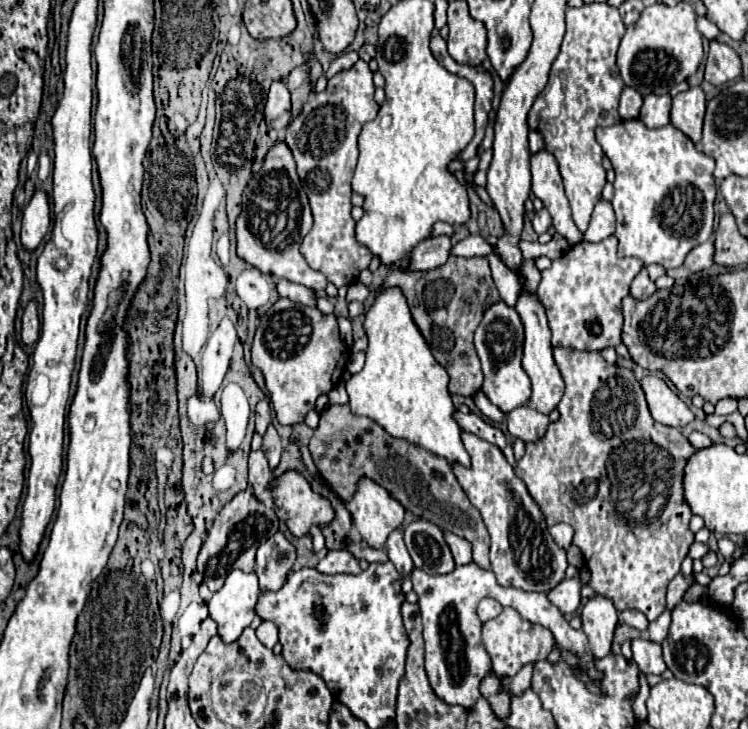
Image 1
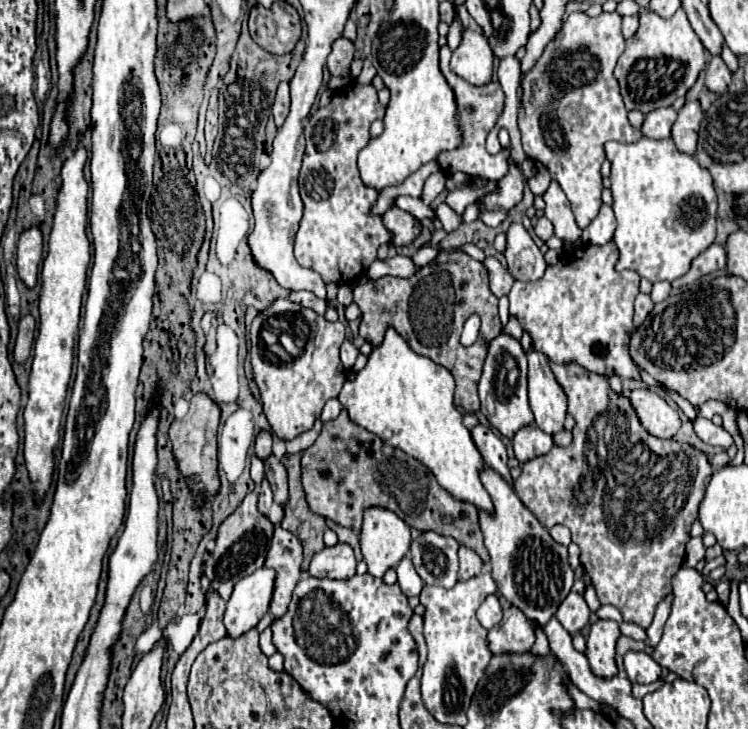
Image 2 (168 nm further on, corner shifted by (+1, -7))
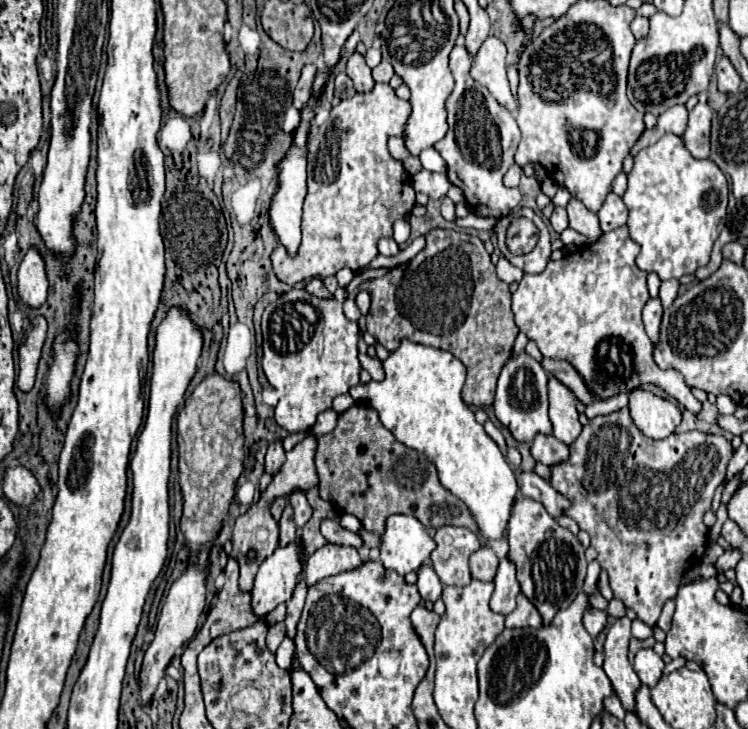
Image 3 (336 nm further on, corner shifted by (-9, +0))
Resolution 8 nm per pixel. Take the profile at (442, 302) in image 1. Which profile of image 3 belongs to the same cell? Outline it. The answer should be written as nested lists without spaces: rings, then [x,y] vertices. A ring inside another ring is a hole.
[[[430,230],[426,248],[408,264],[370,280],[372,298],[366,328],[386,350],[396,350],[402,338],[452,352],[468,370],[462,400],[468,406],[490,406],[494,402],[496,378],[508,360],[518,328],[510,308],[510,288],[498,280],[480,238],[456,230]]]

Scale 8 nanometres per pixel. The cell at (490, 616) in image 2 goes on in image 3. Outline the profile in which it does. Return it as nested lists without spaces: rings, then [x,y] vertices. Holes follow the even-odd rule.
[[[508,558],[500,560],[500,566],[498,566],[498,572],[494,578],[496,588],[490,598],[490,608],[502,616],[510,614],[516,608],[516,596],[518,596],[520,588],[518,588],[514,574],[516,574],[514,564]]]

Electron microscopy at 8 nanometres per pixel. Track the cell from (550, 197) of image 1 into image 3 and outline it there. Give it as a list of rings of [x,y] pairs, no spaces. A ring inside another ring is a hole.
[[[570,198],[566,210],[568,210],[568,218],[570,218],[570,228],[574,228],[576,232],[588,236],[592,242],[602,234],[600,226],[598,226],[598,216],[592,214],[588,208],[584,208],[584,204],[580,204],[580,200]]]

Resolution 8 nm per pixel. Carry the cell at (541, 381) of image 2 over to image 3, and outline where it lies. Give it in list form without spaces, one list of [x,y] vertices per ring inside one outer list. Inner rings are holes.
[[[556,376],[548,378],[548,398],[550,398],[550,422],[552,422],[552,434],[562,440],[564,444],[570,444],[578,438],[582,424],[578,422],[578,410],[576,410],[576,396],[570,388],[560,384]]]

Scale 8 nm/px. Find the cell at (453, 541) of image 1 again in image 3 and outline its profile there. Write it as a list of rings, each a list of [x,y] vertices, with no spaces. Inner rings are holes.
[[[480,546],[470,556],[470,572],[472,572],[472,578],[476,578],[476,580],[482,580],[482,582],[494,580],[496,568],[498,568],[498,556],[492,548]]]

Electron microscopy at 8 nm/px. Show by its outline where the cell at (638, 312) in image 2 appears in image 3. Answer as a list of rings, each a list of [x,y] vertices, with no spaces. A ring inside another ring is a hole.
[[[650,298],[642,310],[642,318],[644,318],[644,326],[646,326],[646,334],[652,342],[658,340],[658,328],[660,328],[660,320],[662,320],[662,304],[660,298]]]

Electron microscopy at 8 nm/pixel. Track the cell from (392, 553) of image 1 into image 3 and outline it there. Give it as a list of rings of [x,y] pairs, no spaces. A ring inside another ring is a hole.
[[[430,562],[424,564],[424,568],[420,568],[416,586],[418,586],[418,592],[420,592],[420,596],[422,596],[424,600],[434,602],[434,600],[440,598],[440,594],[442,594],[442,584],[440,584],[440,578],[436,576],[436,572],[434,572],[434,568],[432,568]]]

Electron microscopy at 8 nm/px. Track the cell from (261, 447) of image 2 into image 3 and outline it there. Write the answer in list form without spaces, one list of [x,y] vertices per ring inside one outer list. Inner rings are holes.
[[[276,440],[268,446],[268,452],[266,452],[266,472],[270,474],[276,474],[280,470],[284,462],[284,448],[282,448],[282,440]]]

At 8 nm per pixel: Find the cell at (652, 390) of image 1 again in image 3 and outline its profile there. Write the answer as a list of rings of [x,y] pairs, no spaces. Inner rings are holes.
[[[634,388],[630,392],[630,414],[636,426],[650,438],[666,438],[682,422],[682,412],[670,400],[650,390]]]

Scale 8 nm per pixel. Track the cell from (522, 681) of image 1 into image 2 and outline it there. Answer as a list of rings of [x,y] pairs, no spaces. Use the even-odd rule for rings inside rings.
[[[486,467],[482,471],[482,485],[490,493],[496,509],[494,517],[480,513],[480,527],[484,545],[490,553],[492,577],[498,585],[498,593],[536,623],[536,643],[532,645],[532,651],[534,655],[546,655],[550,647],[542,627],[554,617],[576,581],[572,567],[568,565],[568,549],[550,537],[548,529],[540,525],[534,513],[514,493],[514,487],[510,487],[510,483],[506,483],[494,469]]]

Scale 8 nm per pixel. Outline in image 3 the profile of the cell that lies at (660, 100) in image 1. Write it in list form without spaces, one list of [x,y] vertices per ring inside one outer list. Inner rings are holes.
[[[682,104],[672,106],[672,108],[668,108],[668,112],[664,112],[664,114],[658,116],[658,124],[652,130],[652,134],[662,136],[666,132],[672,132],[676,136],[682,136],[682,132],[686,130],[686,122],[688,122],[688,110],[686,110],[686,106],[682,106]]]

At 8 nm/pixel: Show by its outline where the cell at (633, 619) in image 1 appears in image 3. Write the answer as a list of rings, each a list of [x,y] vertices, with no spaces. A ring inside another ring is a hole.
[[[634,620],[632,622],[632,636],[634,638],[640,638],[640,640],[644,640],[644,638],[648,638],[648,636],[652,636],[654,634],[654,630],[648,626],[648,624],[644,624],[642,620]]]

